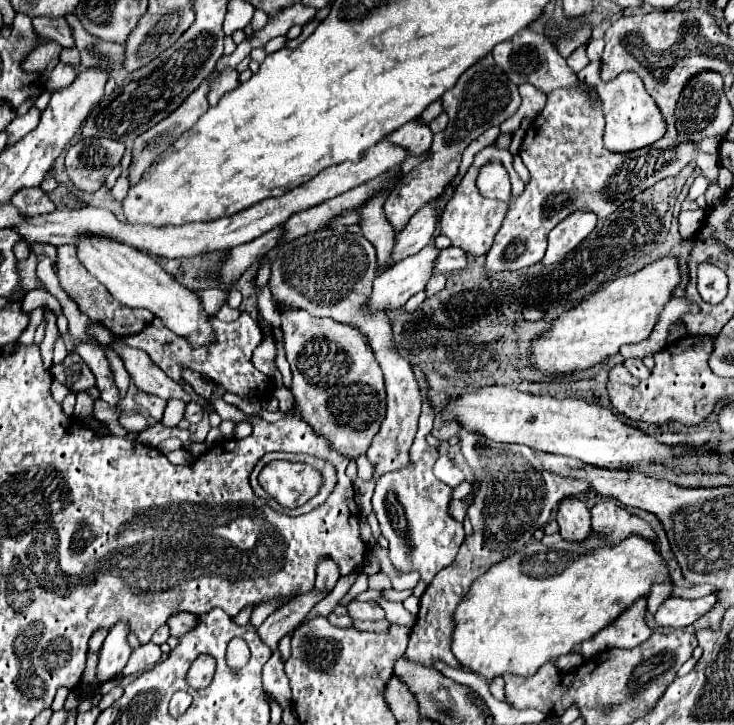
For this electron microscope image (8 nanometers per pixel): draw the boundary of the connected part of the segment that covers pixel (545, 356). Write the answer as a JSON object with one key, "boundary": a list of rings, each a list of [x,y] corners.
{"boundary":[[[674,255],[654,261],[634,275],[618,277],[572,311],[564,313],[554,327],[542,333],[530,349],[530,361],[534,367],[546,373],[570,373],[576,369],[588,369],[606,357],[618,353],[624,343],[640,343],[648,339],[658,315],[666,303],[674,297],[680,285],[680,265]]]}

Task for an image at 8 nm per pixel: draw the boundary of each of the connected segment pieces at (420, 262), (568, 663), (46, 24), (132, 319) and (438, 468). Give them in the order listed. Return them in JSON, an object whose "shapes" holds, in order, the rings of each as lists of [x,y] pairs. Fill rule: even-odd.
{"shapes":[[[[434,243],[426,245],[420,253],[414,253],[390,267],[386,273],[374,279],[374,289],[368,299],[366,311],[390,311],[400,309],[410,295],[424,291],[428,279],[434,275],[434,263],[438,259],[438,249]]],[[[572,653],[572,655],[566,655],[566,657],[560,657],[554,665],[560,669],[560,671],[572,671],[576,667],[580,667],[584,663],[584,659],[578,655],[578,653]]],[[[34,17],[32,25],[40,37],[48,37],[58,41],[62,47],[72,47],[72,31],[62,17]]],[[[62,245],[58,247],[58,279],[60,285],[64,287],[64,291],[78,303],[78,307],[92,319],[92,321],[100,321],[106,325],[108,331],[112,331],[118,337],[128,337],[134,333],[140,333],[146,325],[152,323],[154,313],[146,311],[146,309],[130,309],[118,301],[114,301],[108,293],[108,289],[98,283],[88,269],[82,265],[82,261],[76,255],[76,247],[74,245]]],[[[440,451],[440,457],[438,457],[436,465],[434,465],[434,475],[440,481],[444,481],[446,485],[450,485],[450,487],[456,487],[458,483],[464,481],[462,471],[450,463],[450,459],[444,455],[444,451]]]]}

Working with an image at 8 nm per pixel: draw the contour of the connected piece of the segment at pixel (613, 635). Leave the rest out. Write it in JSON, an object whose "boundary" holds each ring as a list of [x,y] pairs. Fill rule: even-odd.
{"boundary":[[[647,598],[638,599],[638,605],[634,605],[634,609],[630,609],[630,613],[626,613],[626,617],[622,617],[622,621],[618,621],[618,625],[610,625],[610,629],[604,629],[602,633],[598,633],[594,639],[584,641],[580,645],[580,655],[584,659],[594,657],[600,651],[608,651],[608,649],[632,649],[636,645],[640,645],[642,641],[646,641],[652,635],[652,629],[646,625],[644,621],[647,609]]]}

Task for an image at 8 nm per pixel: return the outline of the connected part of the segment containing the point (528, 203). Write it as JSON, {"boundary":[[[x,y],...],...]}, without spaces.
{"boundary":[[[570,89],[550,93],[544,111],[530,123],[522,141],[520,157],[530,171],[530,181],[520,195],[508,199],[506,217],[486,253],[484,265],[488,271],[516,271],[540,263],[550,229],[570,211],[592,209],[598,217],[606,217],[626,199],[636,197],[656,181],[678,175],[684,165],[694,161],[696,147],[704,153],[718,153],[718,139],[710,137],[696,145],[660,139],[634,153],[618,155],[606,151],[602,145],[602,125],[600,103],[590,109],[584,93]]]}

